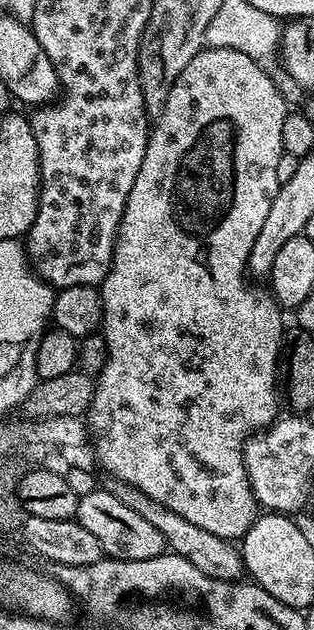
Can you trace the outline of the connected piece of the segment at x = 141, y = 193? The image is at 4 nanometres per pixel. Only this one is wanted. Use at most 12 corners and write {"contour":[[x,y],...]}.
{"contour":[[203,48],[100,283],[88,430],[205,532],[260,513],[283,311],[246,283],[284,96]]}

